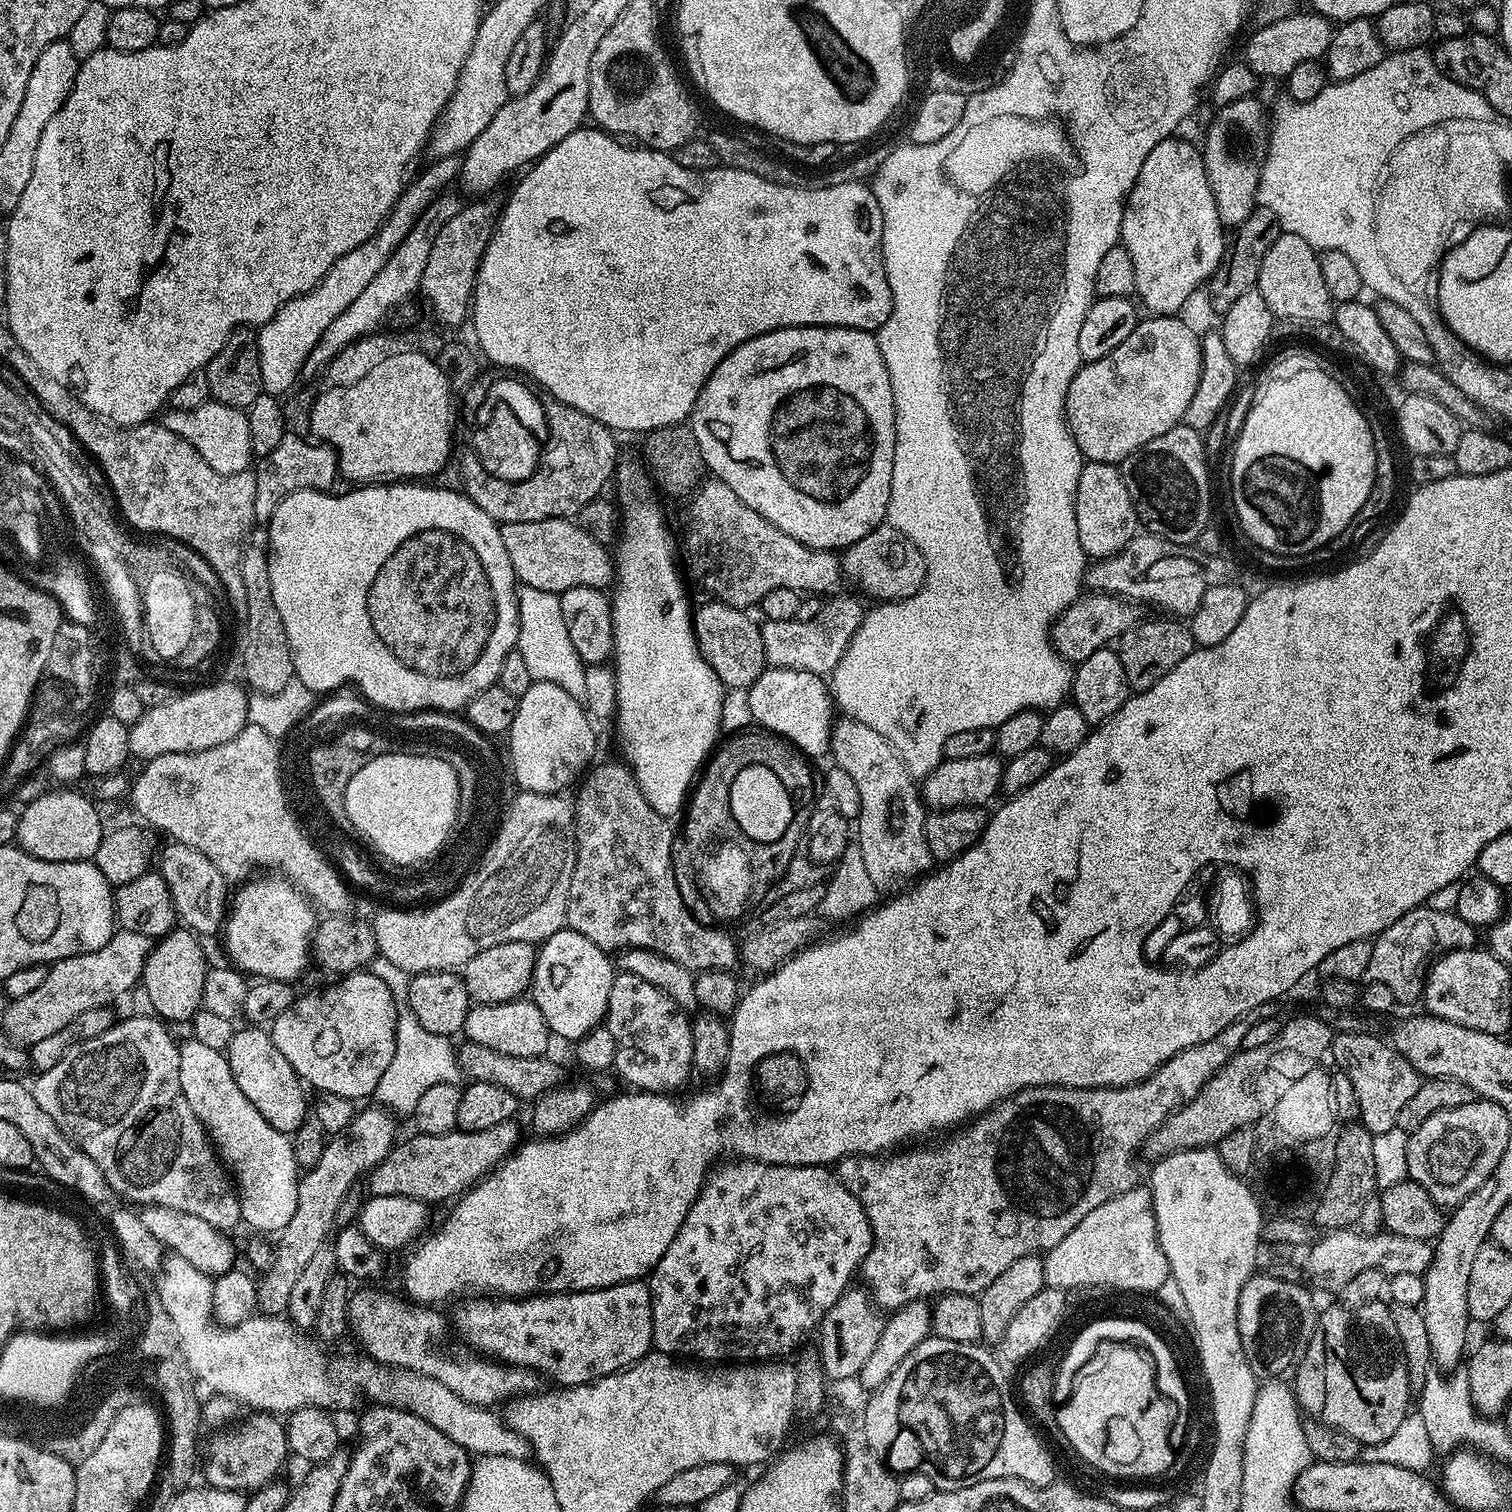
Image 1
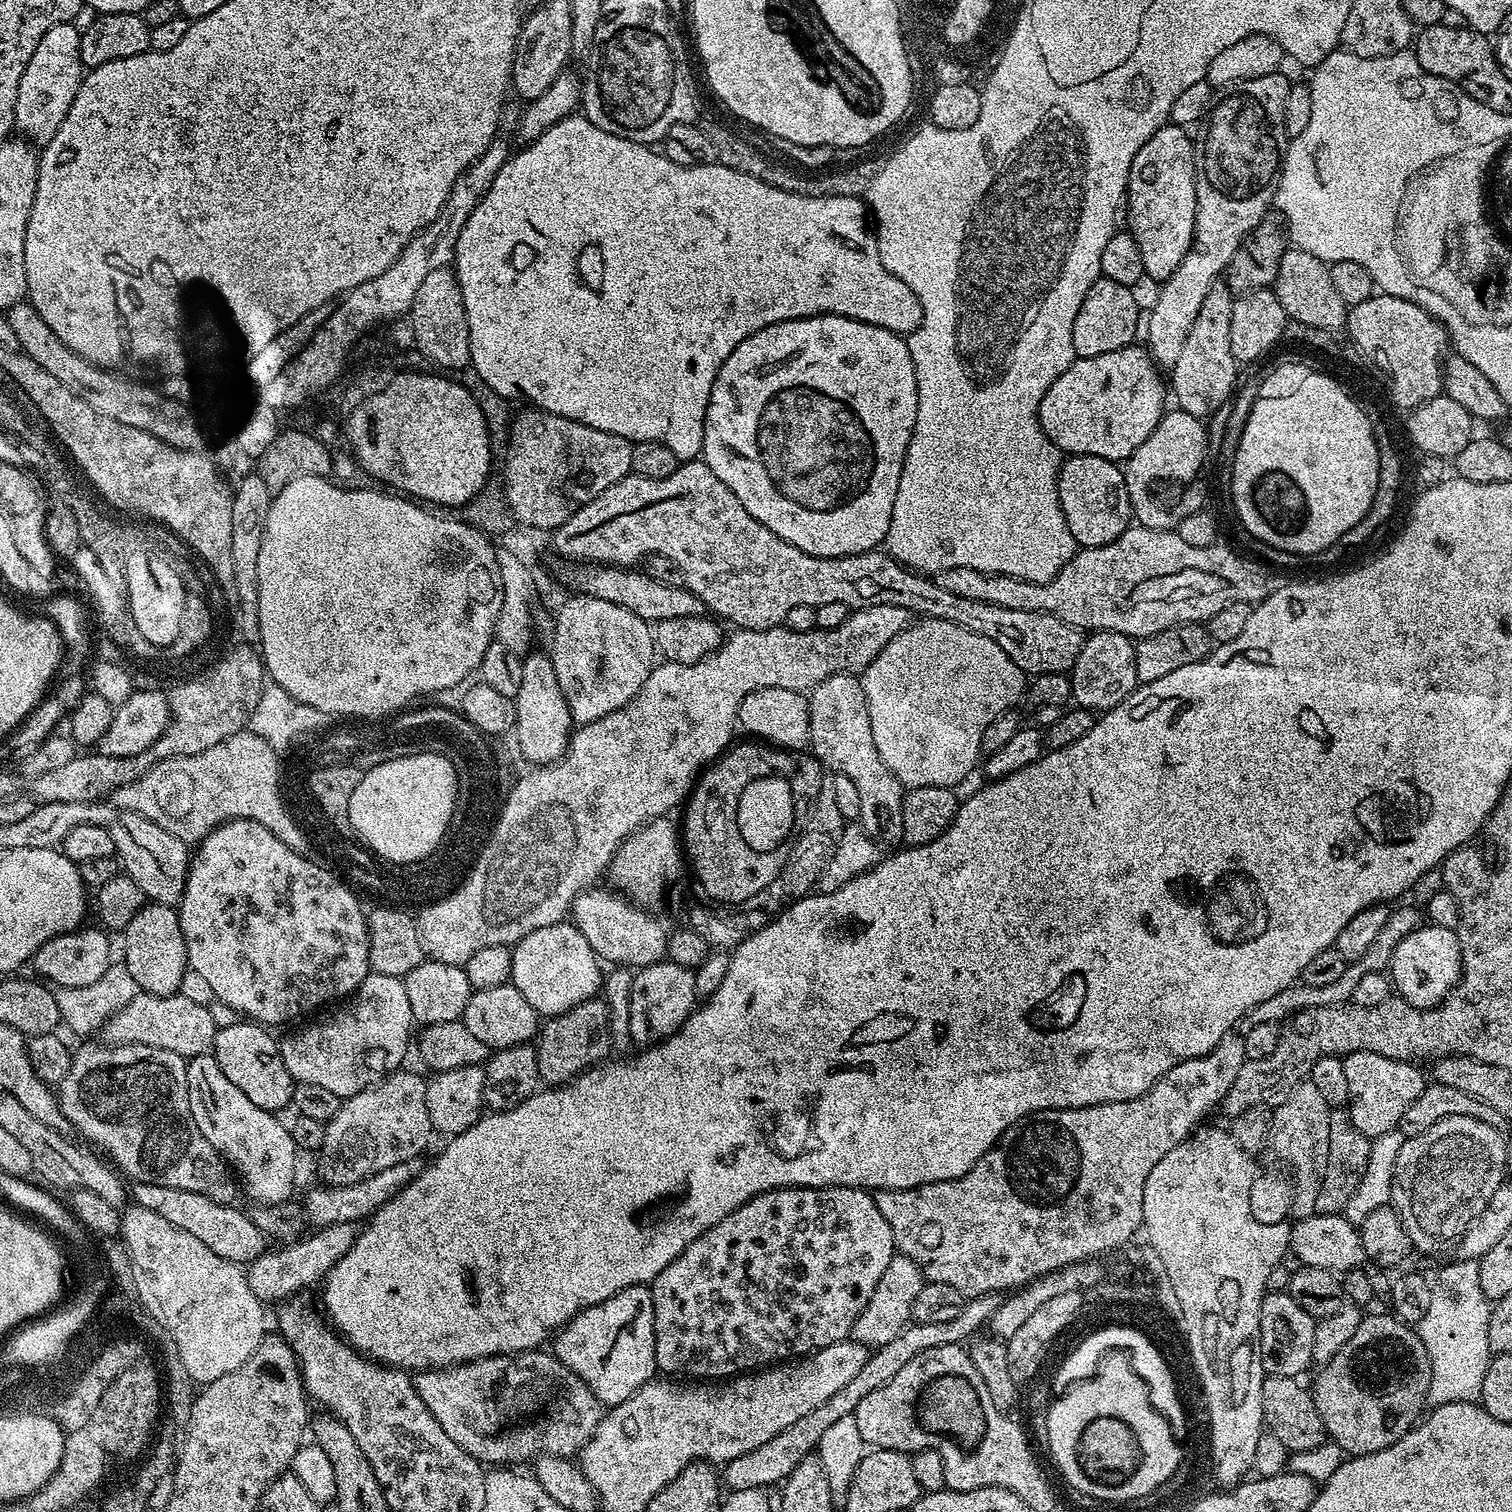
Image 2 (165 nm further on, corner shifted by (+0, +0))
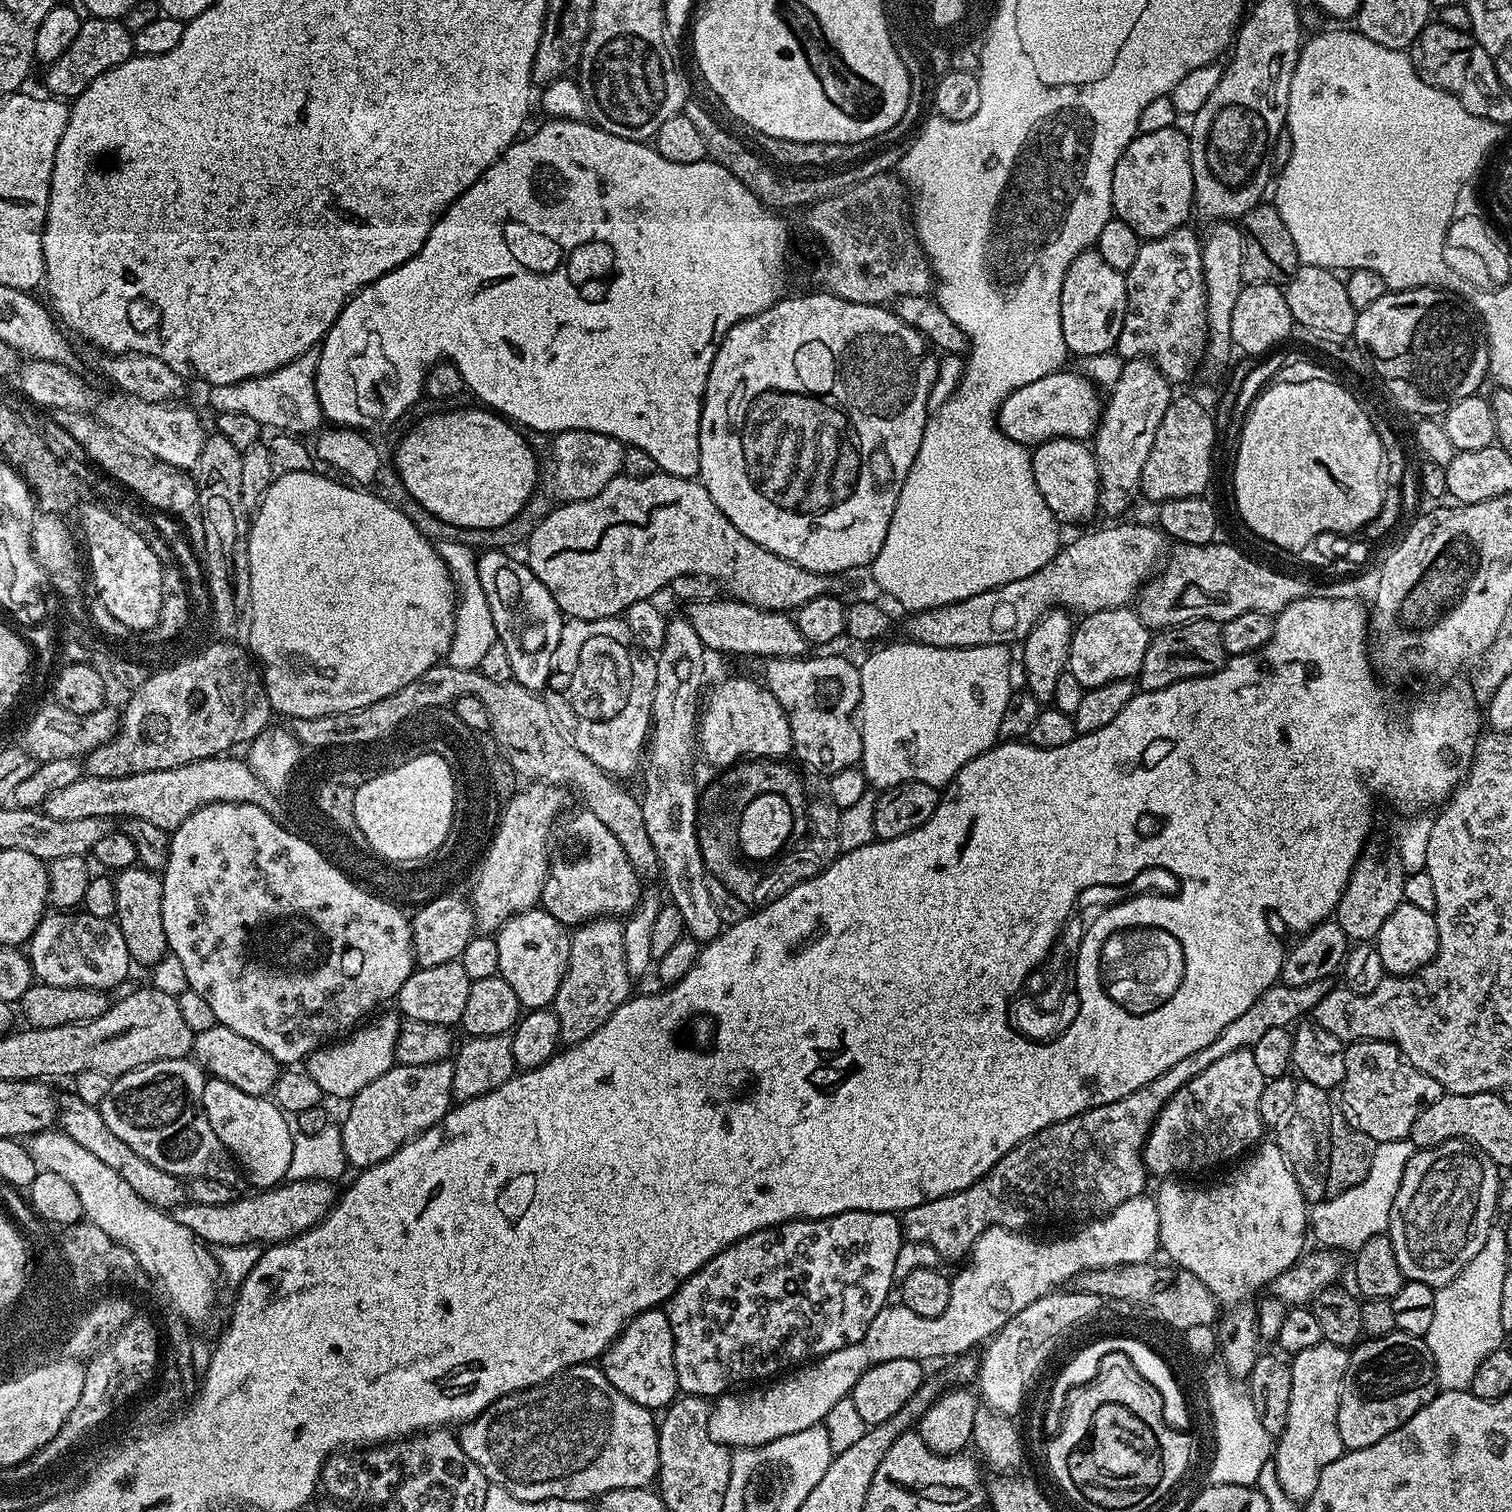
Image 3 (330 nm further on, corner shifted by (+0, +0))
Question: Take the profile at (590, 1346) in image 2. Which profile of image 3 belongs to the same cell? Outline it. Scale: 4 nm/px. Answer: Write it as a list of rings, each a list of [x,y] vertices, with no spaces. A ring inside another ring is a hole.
[[[651,1308],[634,1317],[602,1357],[604,1377],[626,1398],[644,1408],[663,1410],[676,1399],[676,1371],[674,1370],[674,1334],[670,1330],[667,1311]]]

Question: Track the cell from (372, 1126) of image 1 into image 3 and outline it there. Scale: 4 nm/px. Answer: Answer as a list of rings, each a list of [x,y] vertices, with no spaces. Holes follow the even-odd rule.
[[[447,1059],[426,1066],[396,1064],[386,1070],[382,1078],[374,1078],[370,1086],[351,1097],[344,1124],[339,1125],[347,1163],[356,1170],[374,1166],[393,1156],[417,1134],[443,1120],[454,1104],[452,1087],[455,1077],[453,1061]]]

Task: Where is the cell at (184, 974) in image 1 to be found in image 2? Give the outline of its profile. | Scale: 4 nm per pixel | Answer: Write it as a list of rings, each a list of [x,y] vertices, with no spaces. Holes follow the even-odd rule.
[[[148,902],[130,918],[122,930],[124,955],[122,961],[130,970],[133,985],[140,992],[155,996],[174,996],[179,993],[182,974],[188,967],[186,942],[180,925],[180,913],[173,905]]]

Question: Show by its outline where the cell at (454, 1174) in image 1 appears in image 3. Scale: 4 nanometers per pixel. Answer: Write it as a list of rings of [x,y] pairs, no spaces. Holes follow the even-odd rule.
[[[293,1180],[277,1187],[257,1191],[249,1200],[239,1198],[228,1205],[208,1206],[185,1202],[179,1208],[171,1209],[170,1214],[186,1230],[209,1246],[240,1246],[258,1244],[271,1246],[283,1240],[293,1240],[303,1232],[308,1232],[323,1220],[338,1199],[333,1185],[326,1180]]]

